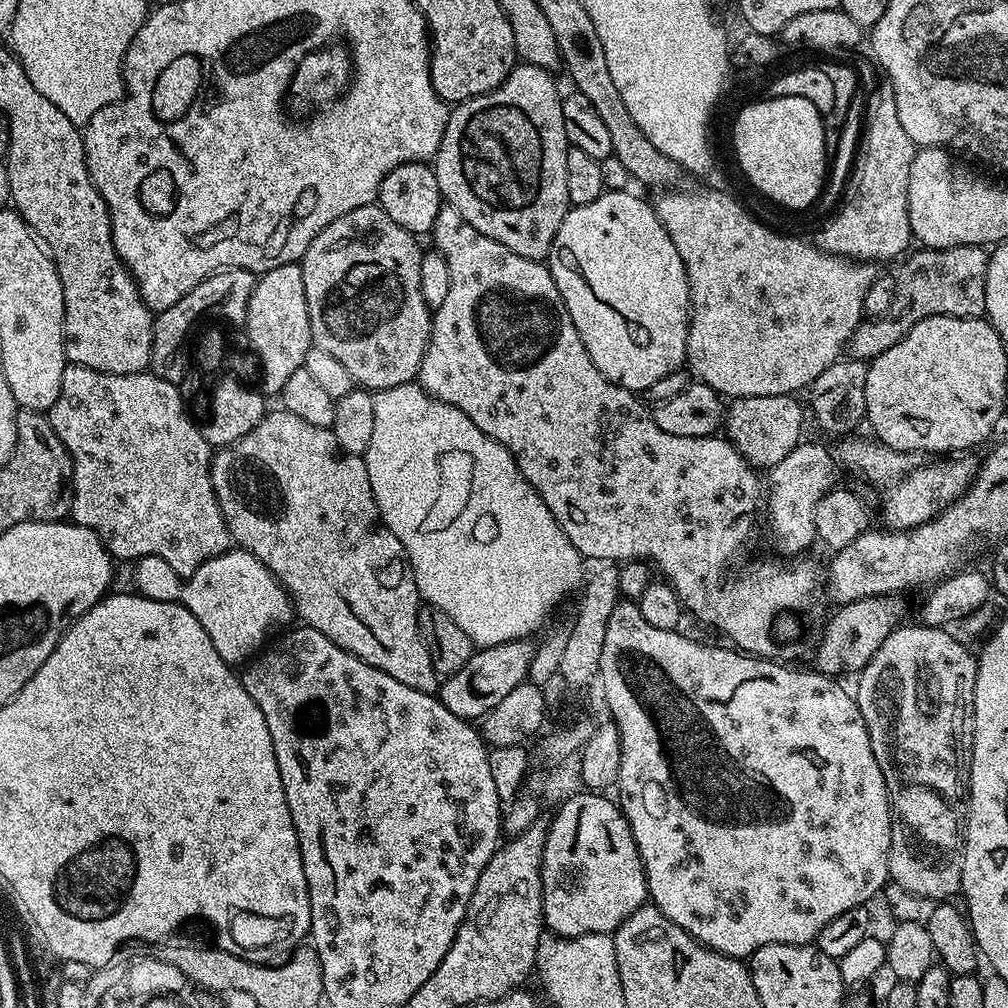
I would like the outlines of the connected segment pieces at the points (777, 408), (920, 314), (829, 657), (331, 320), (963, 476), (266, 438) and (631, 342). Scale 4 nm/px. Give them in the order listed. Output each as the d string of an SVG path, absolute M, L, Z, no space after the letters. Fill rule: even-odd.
M795 395L766 398L738 398L726 408L726 436L757 470L770 470L802 443L804 412ZM728 428L728 432L727 432Z
M963 244L953 248L921 247L919 251L913 251L903 261L904 269L896 276L896 297L888 313L861 319L860 325L848 339L846 352L851 359L871 362L878 358L878 354L886 354L890 346L902 342L904 335L915 324L931 316L984 316L989 253L979 244Z
M895 595L871 596L839 605L823 627L820 643L814 649L815 671L833 678L843 677L843 672L859 673L870 658L874 658L878 646L882 646L882 642L886 642L888 635L903 621L900 619L904 616L904 604L900 600Z
M379 203L367 204L366 206L358 206L358 210L350 210L350 214L342 214L342 218L330 222L330 226L326 226L316 235L314 242L310 242L303 260L299 261L302 270L302 282L306 286L306 306L310 314L310 334L312 335L313 345L326 350L326 354L336 358L352 375L353 381L361 389L393 388L394 386L413 383L419 377L420 363L428 349L428 340L432 337L433 313L424 301L424 291L420 281L422 247L420 248L420 244L416 240L419 239L413 233L402 230L402 226L390 222L387 214L380 209Z
M960 454L955 458L944 458L941 464L928 464L925 468L913 467L908 475L902 477L897 484L891 485L884 496L884 524L888 530L917 528L928 520L933 520L944 508L949 508L955 500L959 500L963 492L967 492L976 476L977 457L972 454Z
M283 410L269 411L258 422L258 426L254 426L254 430L250 430L250 434L229 444L227 448L219 449L212 456L212 485L216 501L222 510L224 521L233 541L273 573L277 582L288 593L288 599L291 600L295 615L297 617L300 615L304 619L301 621L307 627L326 634L326 638L330 638L330 642L334 642L342 650L354 654L362 662L390 674L390 678L398 678L398 682L402 682L402 686L410 686L414 690L423 692L435 693L437 691L438 677L430 662L430 654L426 651L426 646L421 642L418 634L418 614L422 601L420 592L416 589L412 566L404 554L402 542L398 542L398 538L394 538L394 534L390 534L390 530L380 522L380 511L376 508L374 496L370 490L370 480L366 474L363 459L358 456L342 455L331 428L315 428L302 422L302 418Z
M604 191L594 202L569 207L550 246L546 263L560 291L576 332L590 354L590 362L619 388L643 393L658 378L681 371L686 360L690 319L688 275L670 242L670 234L656 217L655 207L632 192Z

